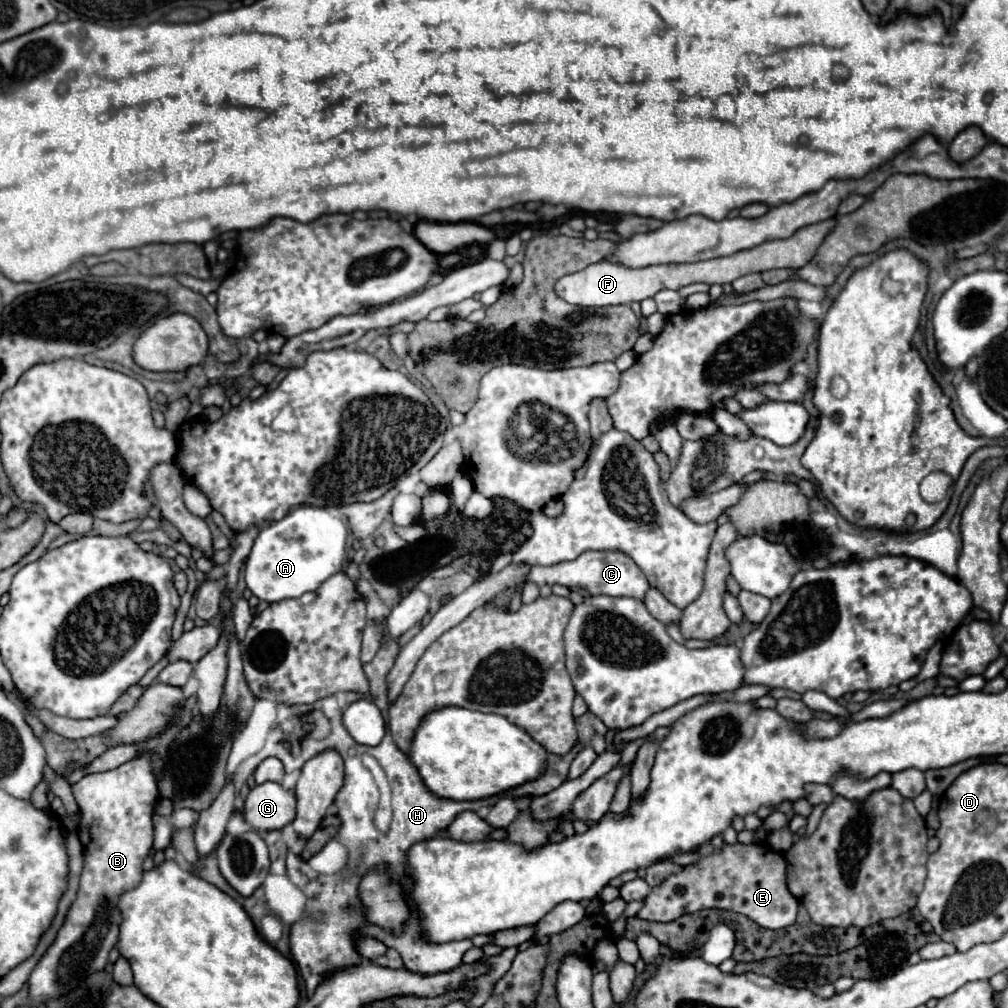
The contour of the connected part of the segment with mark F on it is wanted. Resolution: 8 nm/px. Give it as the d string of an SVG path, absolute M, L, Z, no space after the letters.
M826 219L824 223L814 223L808 227L798 229L788 239L774 239L766 241L754 249L738 251L736 255L698 261L698 263L682 263L682 265L650 265L650 267L620 267L620 263L612 261L598 261L594 265L588 265L584 271L566 275L556 281L556 293L580 307L606 307L606 305L626 305L632 301L644 301L648 297L654 297L660 289L680 289L690 283L732 283L734 279L746 275L746 273L762 273L768 269L800 269L806 263L810 263L820 247L820 243L826 239L828 233L832 233L836 227L836 219Z

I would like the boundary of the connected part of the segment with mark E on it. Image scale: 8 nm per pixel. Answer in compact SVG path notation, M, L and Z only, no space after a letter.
M704 843L696 851L702 853L702 859L694 865L684 867L680 873L670 875L660 887L654 887L644 901L638 917L648 921L674 921L686 913L696 913L702 909L726 909L746 915L754 923L764 929L782 929L796 921L798 899L788 891L788 877L786 877L786 859L782 853L772 851L768 845L724 845L722 853L712 853L712 845Z

